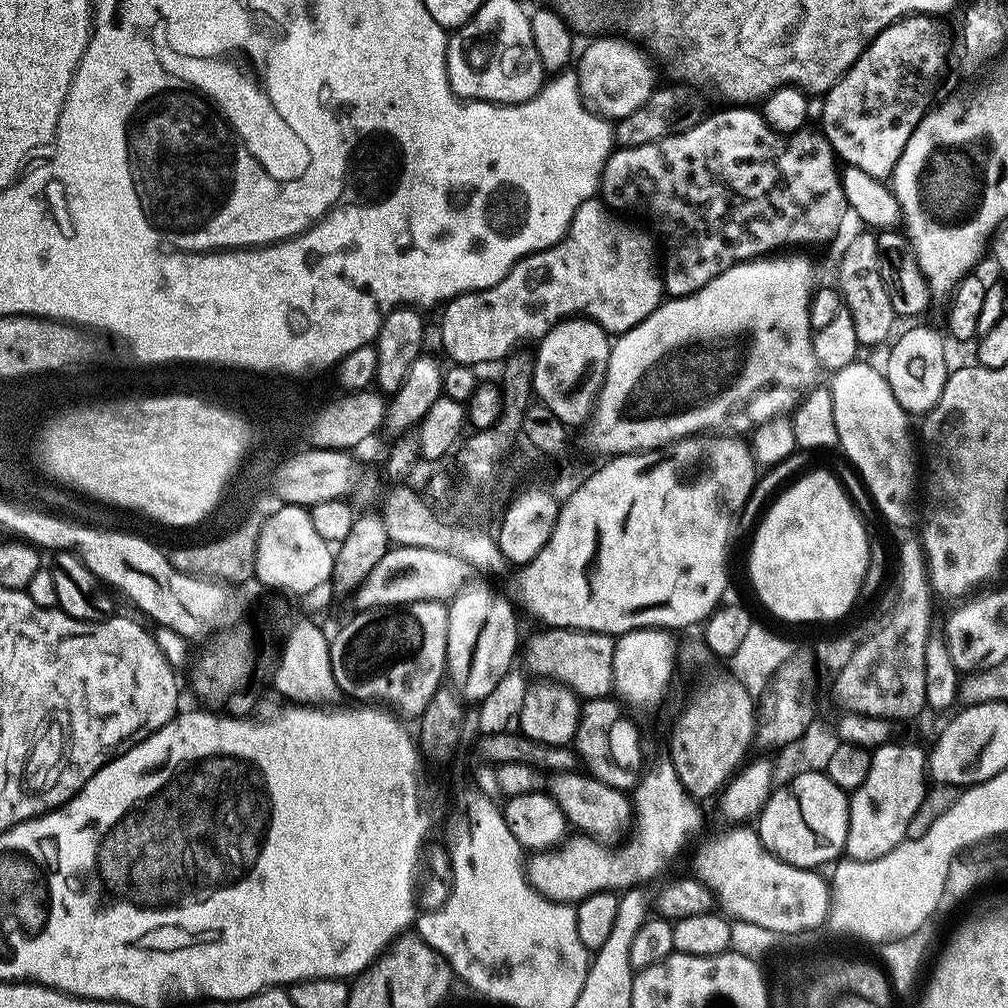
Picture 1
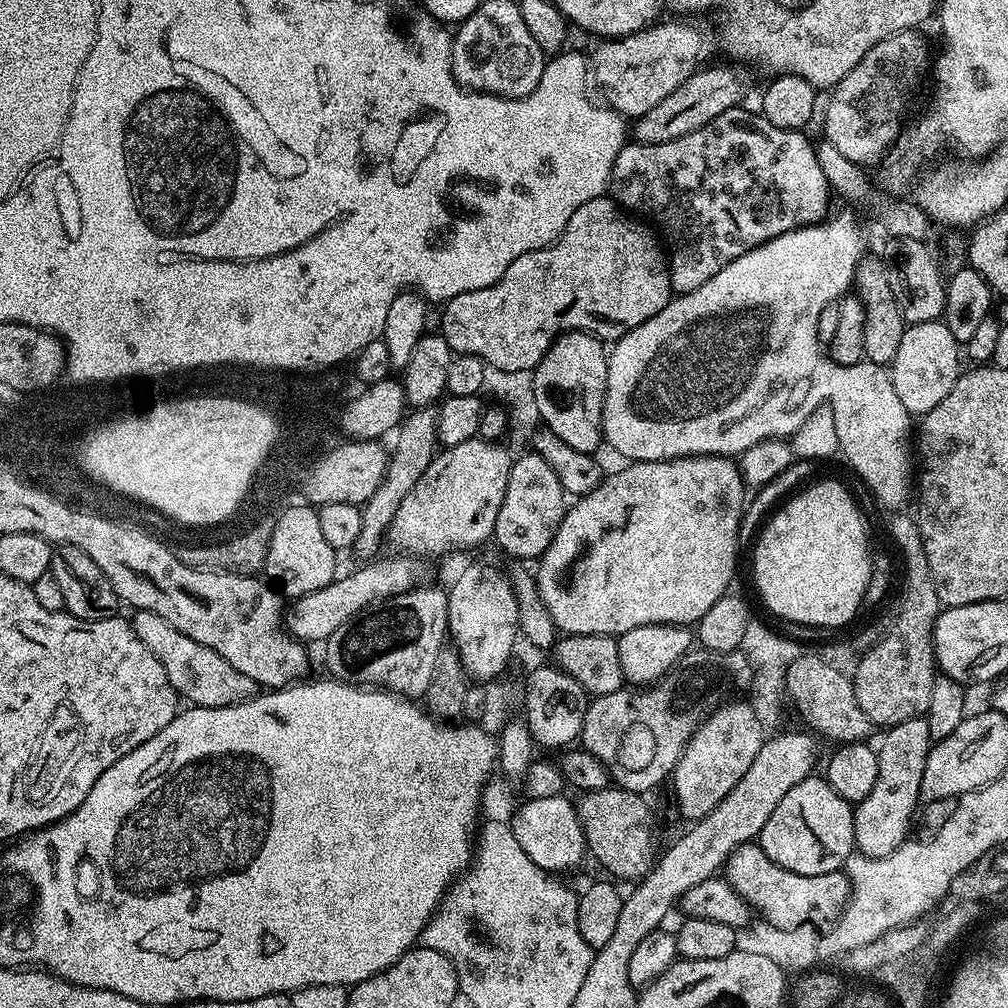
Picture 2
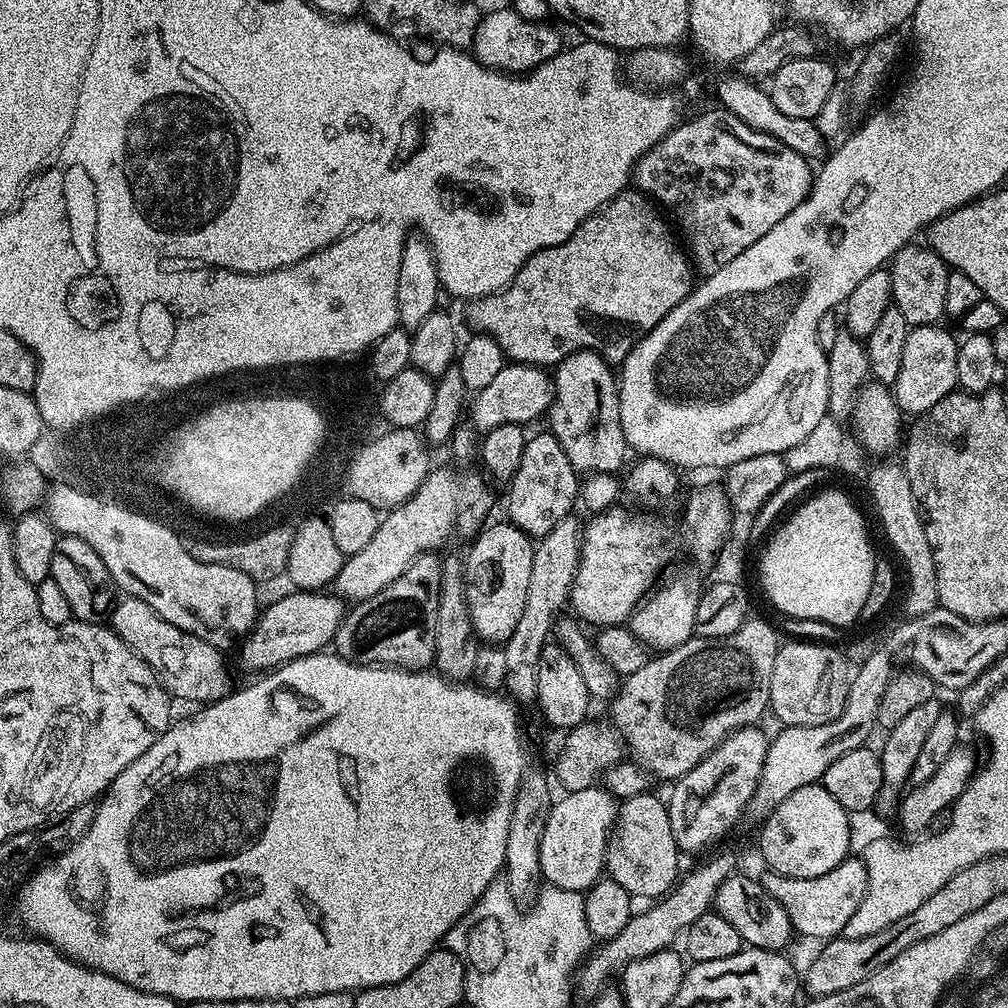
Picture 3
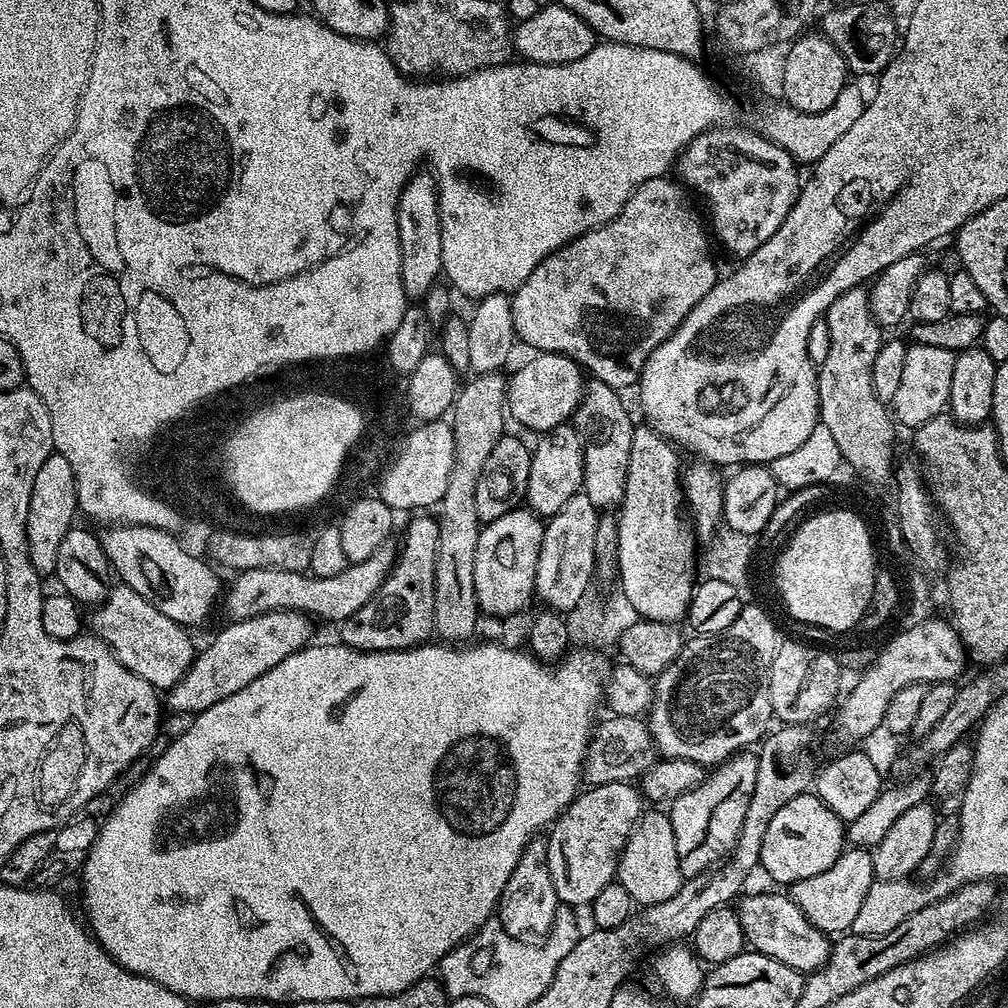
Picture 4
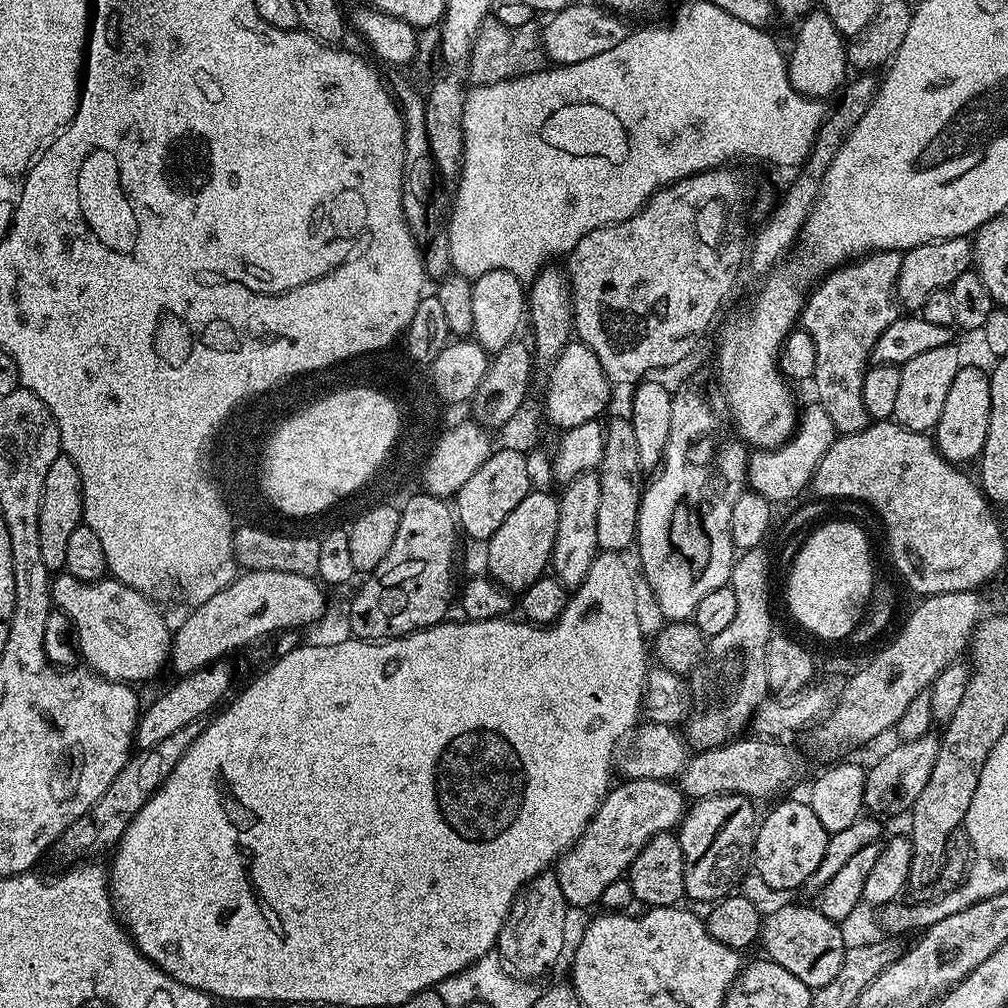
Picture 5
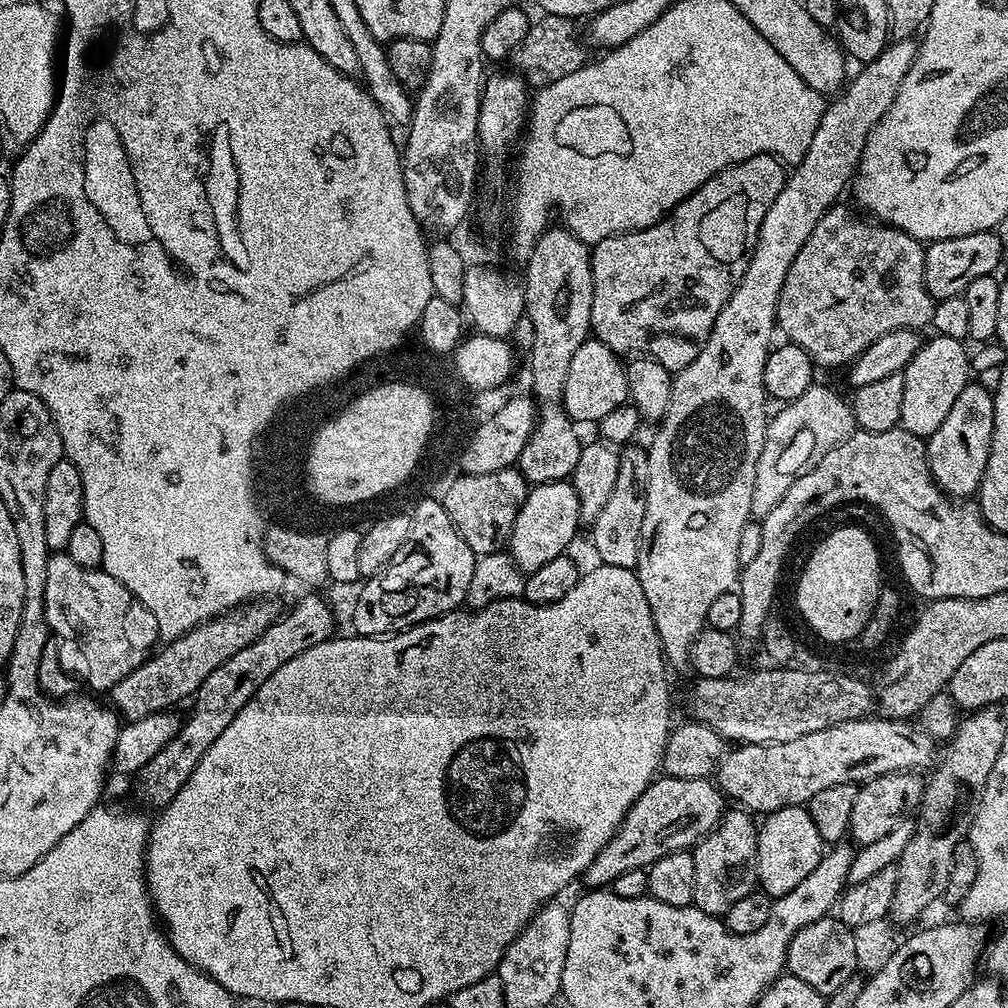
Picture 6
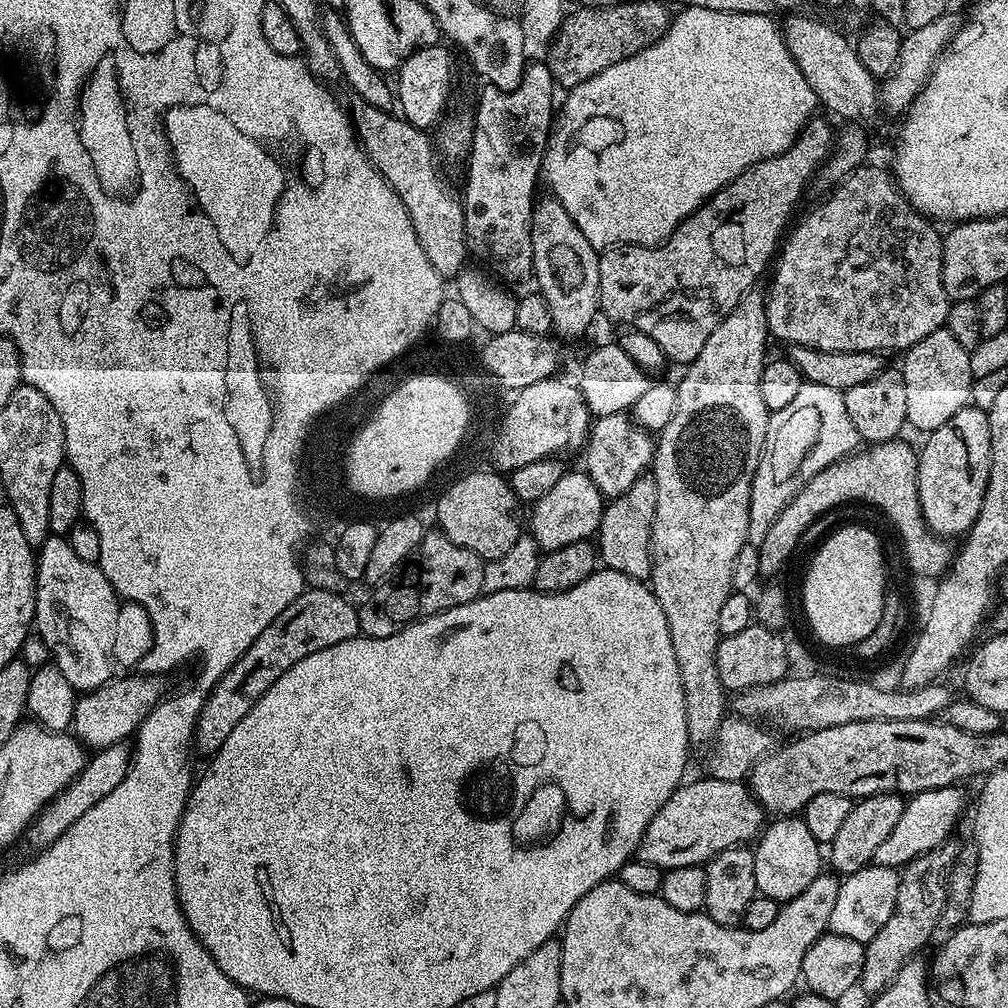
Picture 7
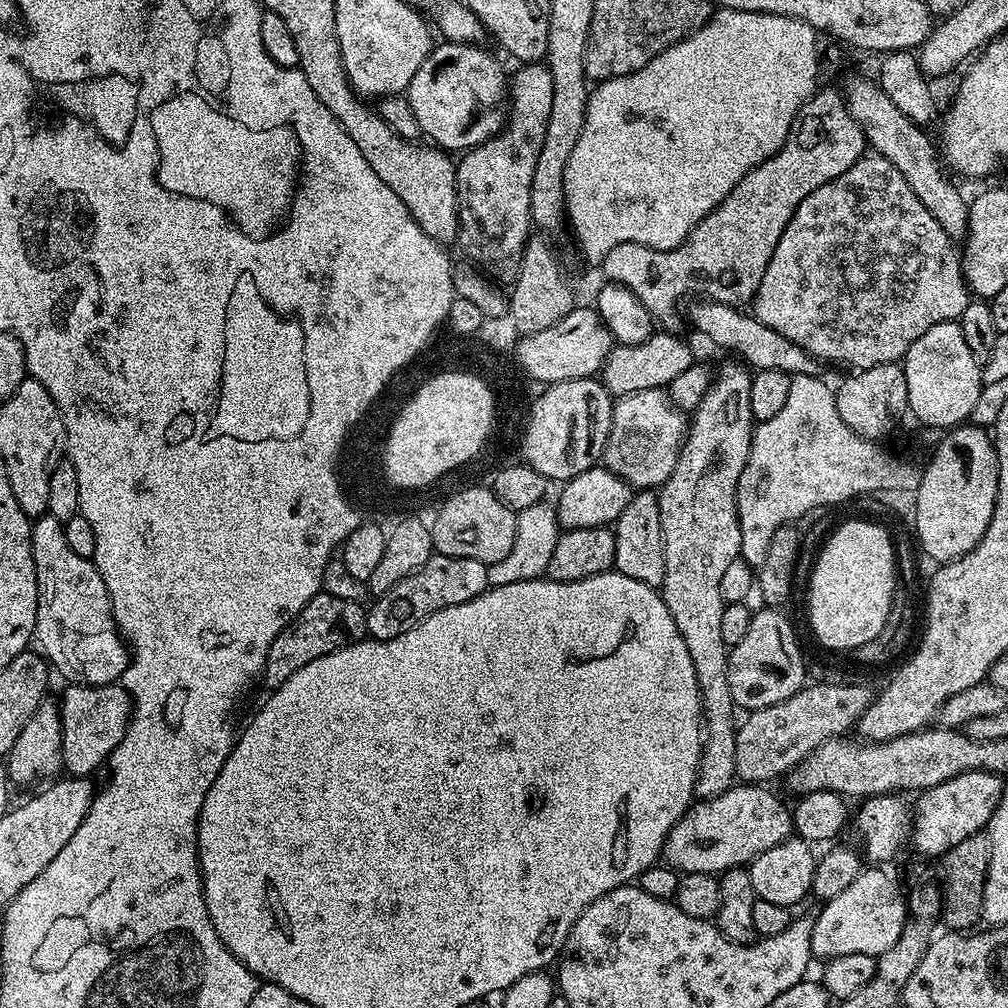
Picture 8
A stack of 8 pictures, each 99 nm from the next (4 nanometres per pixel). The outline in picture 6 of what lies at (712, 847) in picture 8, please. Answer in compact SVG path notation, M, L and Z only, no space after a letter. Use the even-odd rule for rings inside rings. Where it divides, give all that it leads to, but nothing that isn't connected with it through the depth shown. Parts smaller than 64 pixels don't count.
M660 776L637 798L619 830L597 854L582 880L589 889L607 887L623 871L647 868L666 854L687 851L719 823L726 810L723 792L708 778L678 779Z

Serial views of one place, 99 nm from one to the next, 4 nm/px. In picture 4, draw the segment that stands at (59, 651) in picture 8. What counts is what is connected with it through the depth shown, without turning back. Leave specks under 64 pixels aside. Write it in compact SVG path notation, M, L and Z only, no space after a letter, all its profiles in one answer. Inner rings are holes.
M127 586L119 587L113 587L103 602L91 609L91 631L108 645L126 670L138 674L138 678L146 678L146 682L153 684L157 690L173 688L196 657L197 649L192 648L189 629L174 622L174 618L166 618L166 614L162 614L158 606L146 602L142 594Z

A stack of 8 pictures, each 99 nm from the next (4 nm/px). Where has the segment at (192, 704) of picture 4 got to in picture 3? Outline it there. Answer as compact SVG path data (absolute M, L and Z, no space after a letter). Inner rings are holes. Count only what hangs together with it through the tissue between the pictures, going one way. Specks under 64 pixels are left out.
M292 590L289 596L278 597L265 612L263 609L251 632L239 641L241 666L248 672L256 672L252 674L264 674L281 664L325 651L335 641L338 626L346 615L345 601L328 594L324 590Z

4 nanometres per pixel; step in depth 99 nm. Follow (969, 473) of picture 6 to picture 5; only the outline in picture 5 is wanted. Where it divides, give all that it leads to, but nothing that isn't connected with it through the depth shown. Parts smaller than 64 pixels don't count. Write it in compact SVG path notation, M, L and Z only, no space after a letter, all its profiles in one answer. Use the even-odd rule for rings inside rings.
M965 363L954 374L954 383L950 385L950 390L946 393L946 403L942 405L942 418L938 418L934 429L934 443L936 449L943 454L945 460L951 464L964 466L967 460L975 461L984 450L986 434L990 430L990 376L987 371L983 372L974 365Z

